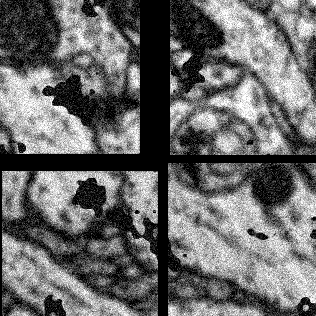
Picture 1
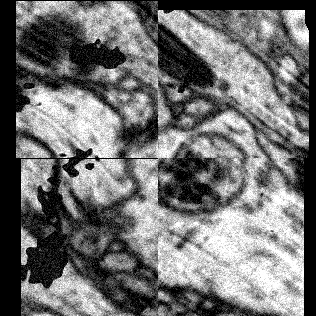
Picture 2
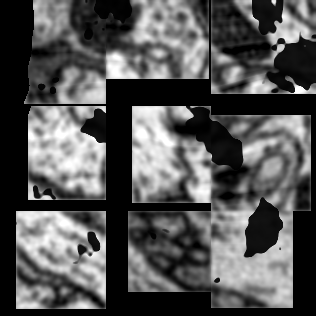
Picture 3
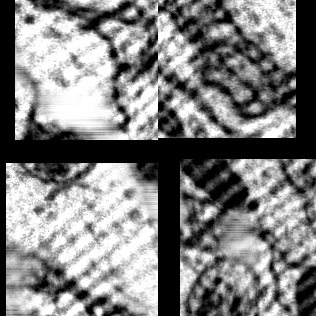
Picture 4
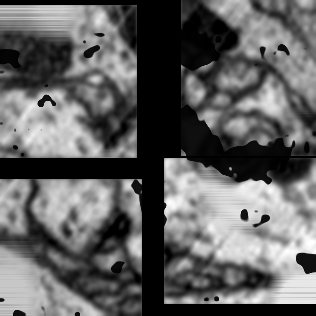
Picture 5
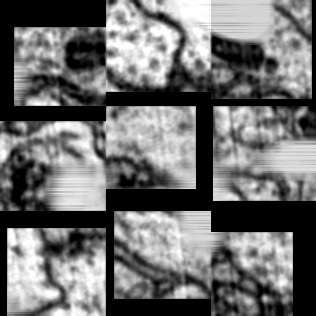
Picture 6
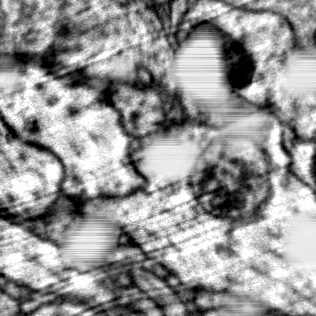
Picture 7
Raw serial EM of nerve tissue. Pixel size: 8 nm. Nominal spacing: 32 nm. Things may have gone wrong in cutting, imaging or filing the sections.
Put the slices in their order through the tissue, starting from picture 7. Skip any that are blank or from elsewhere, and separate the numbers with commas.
7, 4, 6, 2, 3, 1, 5

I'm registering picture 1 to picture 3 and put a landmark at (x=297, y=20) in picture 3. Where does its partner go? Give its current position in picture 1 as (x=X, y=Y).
(x=255, y=9)

